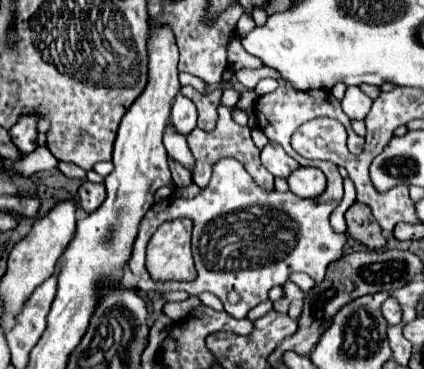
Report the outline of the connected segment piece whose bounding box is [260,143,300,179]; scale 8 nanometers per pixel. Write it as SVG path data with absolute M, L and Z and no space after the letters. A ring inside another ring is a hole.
M268 143L264 149L262 149L262 165L274 175L274 177L282 177L286 179L292 171L296 171L300 165L290 159L288 153L284 153L284 149L278 145L278 143Z

